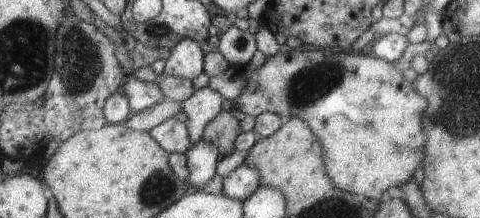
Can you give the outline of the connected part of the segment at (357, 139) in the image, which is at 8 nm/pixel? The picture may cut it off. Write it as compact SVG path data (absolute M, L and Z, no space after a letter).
M313 46L302 47L287 50L286 52L277 52L273 56L268 56L266 64L262 68L256 68L256 70L250 70L246 73L246 88L242 90L240 98L236 99L235 106L242 111L245 115L260 116L263 112L276 112L280 116L288 117L289 119L298 116L304 118L308 122L308 126L315 131L315 134L319 136L320 142L324 146L324 162L327 163L328 174L332 176L332 182L344 190L344 192L352 192L352 194L360 195L364 198L374 199L376 201L382 201L386 198L386 191L394 186L400 186L404 182L410 180L413 177L414 171L418 167L422 167L422 158L424 158L424 144L426 144L426 134L422 132L420 128L420 116L422 112L428 108L428 100L420 94L418 90L413 86L413 83L407 81L402 72L396 70L394 63L388 62L382 58L378 58L373 54L357 53L352 50L344 51L339 49L322 48L318 49Z

